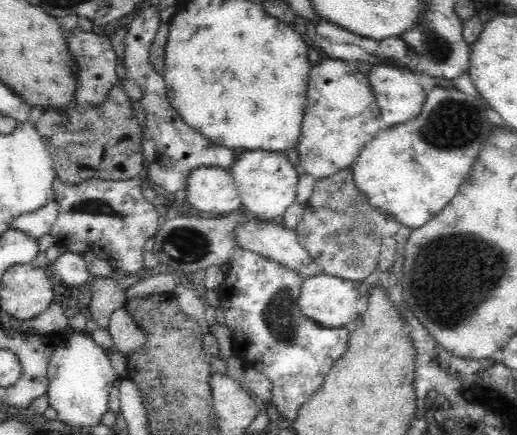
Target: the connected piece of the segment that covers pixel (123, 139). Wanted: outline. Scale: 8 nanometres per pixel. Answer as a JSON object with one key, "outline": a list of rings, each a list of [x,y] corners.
{"outline":[[[122,84],[114,85],[106,100],[97,107],[70,111],[46,111],[35,125],[53,158],[55,173],[60,181],[77,185],[90,179],[130,180],[144,170],[143,132],[134,115],[132,100],[124,93]]]}

